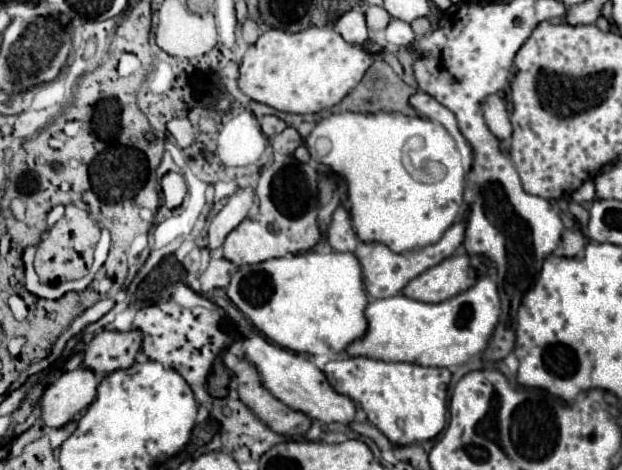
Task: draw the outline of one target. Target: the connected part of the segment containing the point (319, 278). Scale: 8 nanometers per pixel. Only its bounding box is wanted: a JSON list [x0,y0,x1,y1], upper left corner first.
[228,252,368,356]

